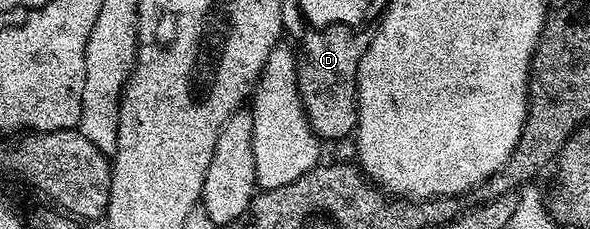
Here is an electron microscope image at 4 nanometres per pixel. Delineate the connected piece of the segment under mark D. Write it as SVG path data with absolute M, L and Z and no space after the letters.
M311 27L304 32L301 38L303 53L301 51L301 60L298 62L300 99L312 131L324 142L334 143L343 137L350 137L359 128L359 92L355 80L357 79L359 60L366 51L369 40L368 34L359 32L363 31L352 32L347 27Z

